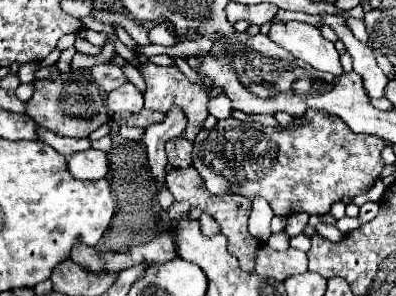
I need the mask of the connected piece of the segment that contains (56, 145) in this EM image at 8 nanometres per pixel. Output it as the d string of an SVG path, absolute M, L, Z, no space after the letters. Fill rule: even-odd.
M37 127L37 139L47 143L47 145L51 145L57 153L61 153L65 157L69 157L69 155L73 155L77 151L85 151L85 149L91 147L91 139L87 139L87 137L83 137L83 139L59 137L59 135L55 135L55 133L47 131L47 129L41 129L41 127Z

